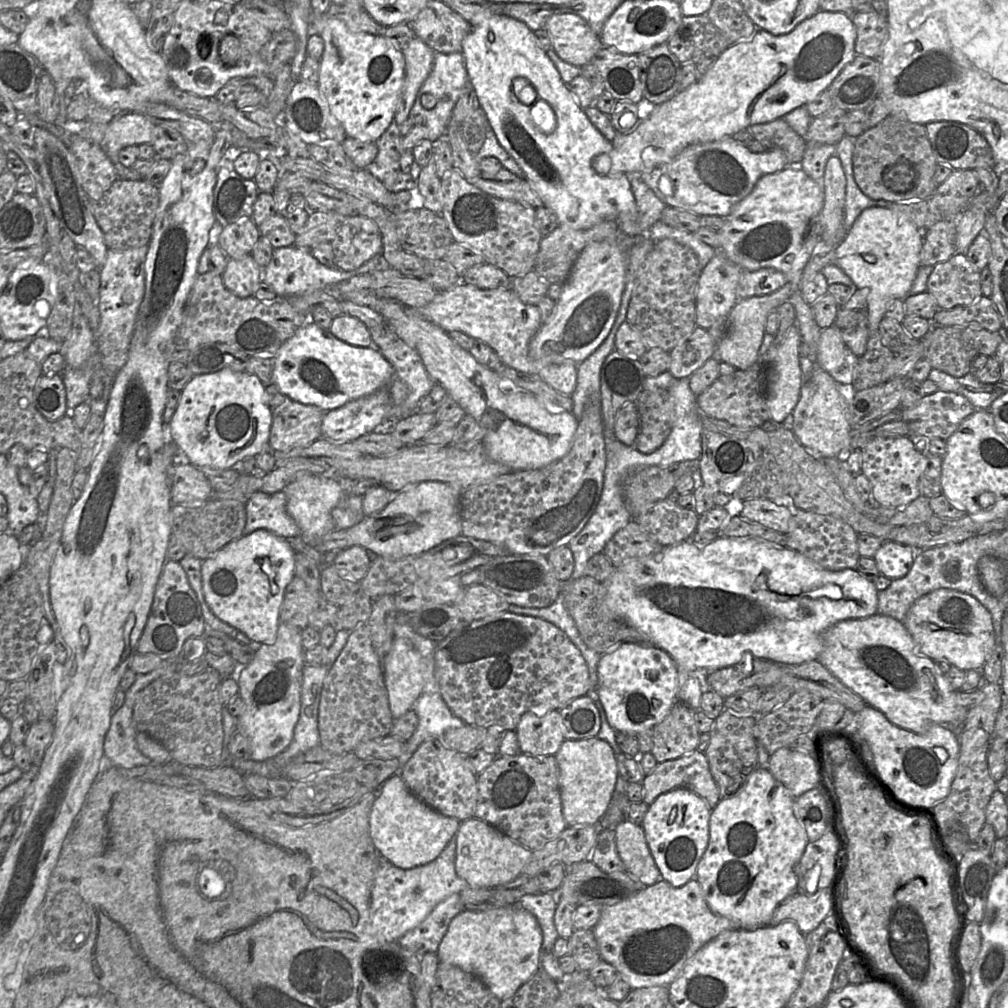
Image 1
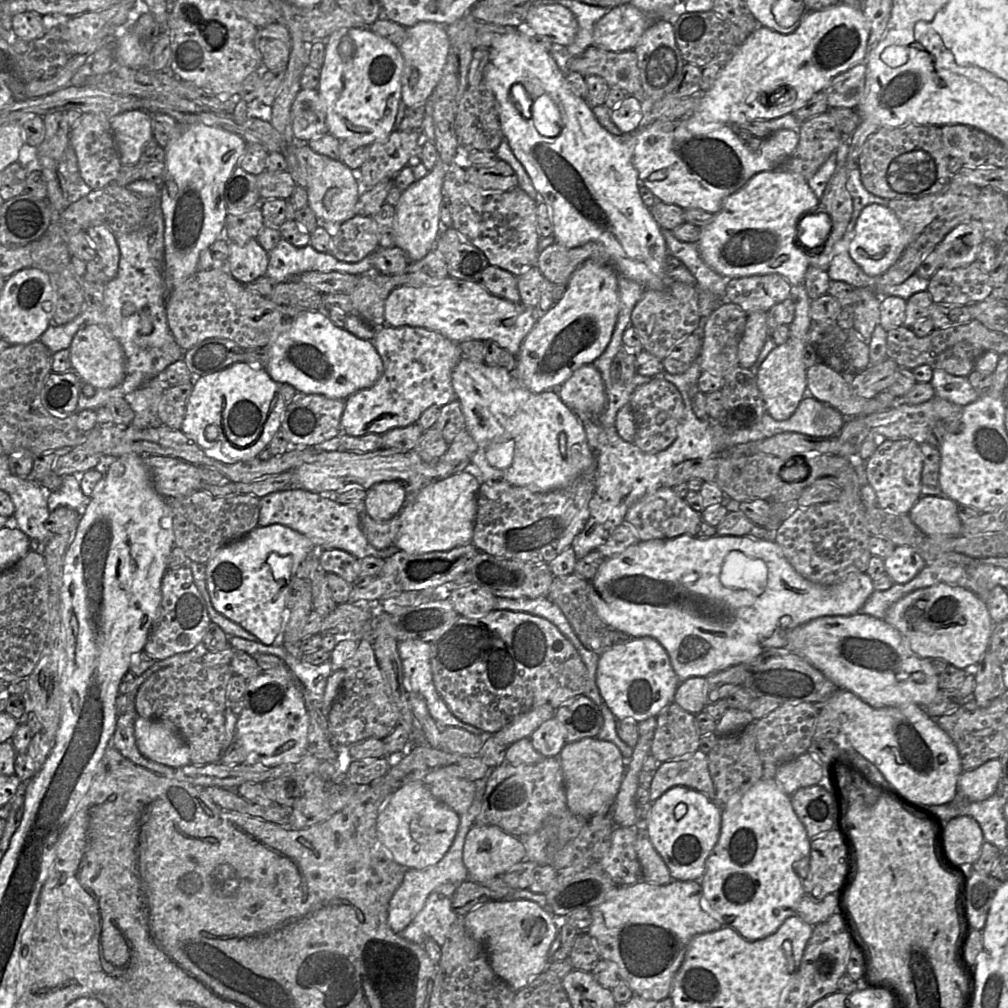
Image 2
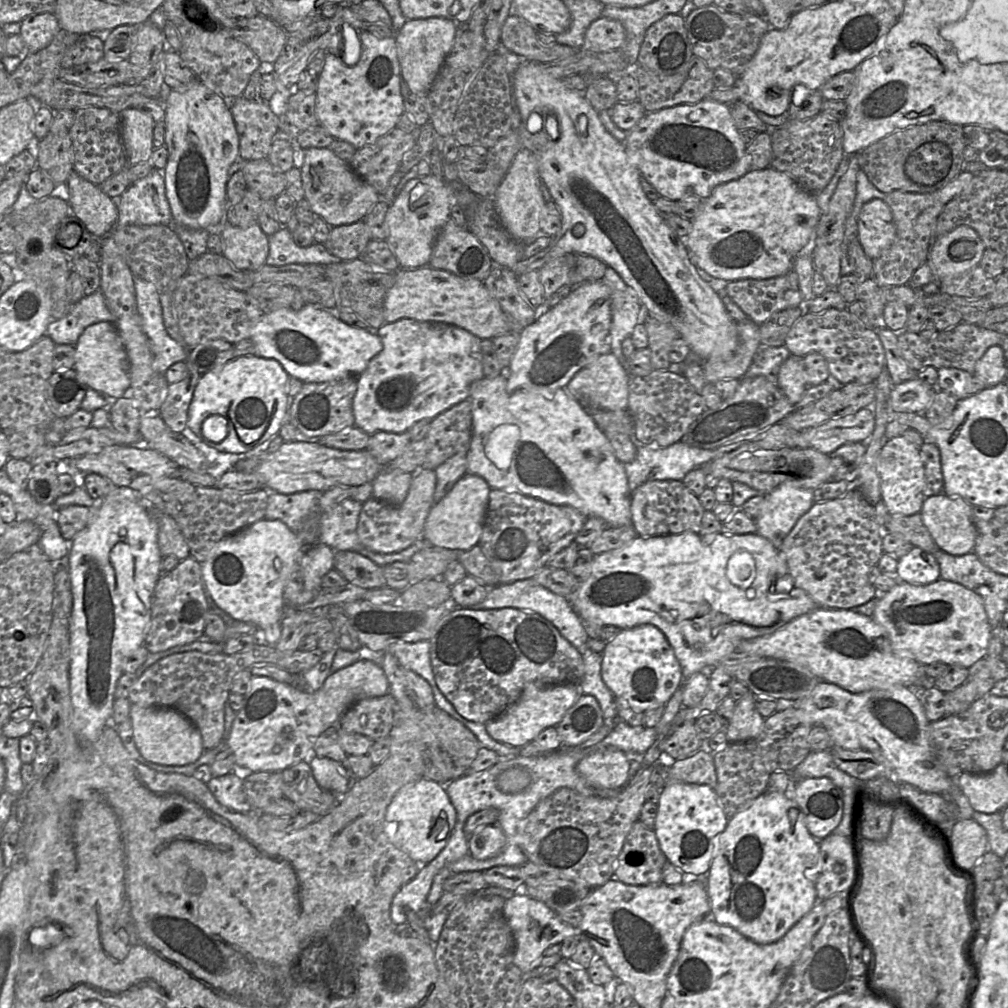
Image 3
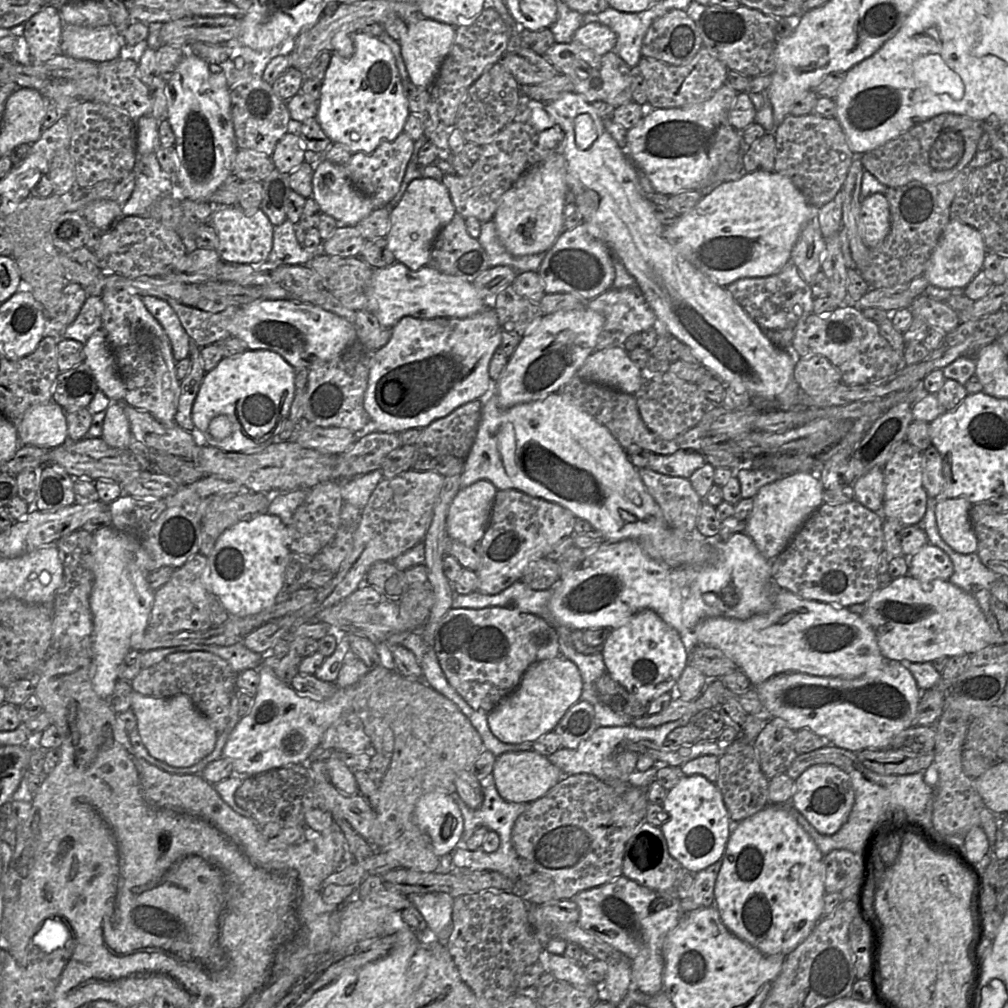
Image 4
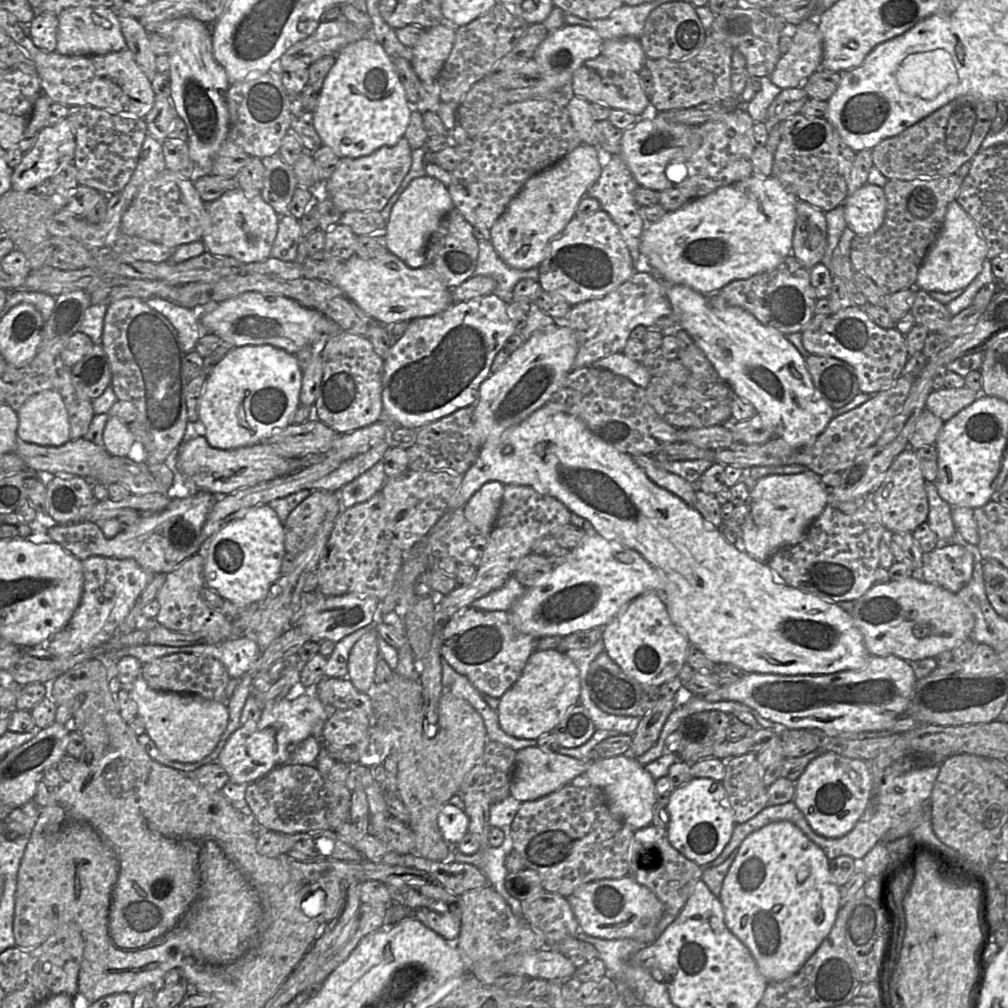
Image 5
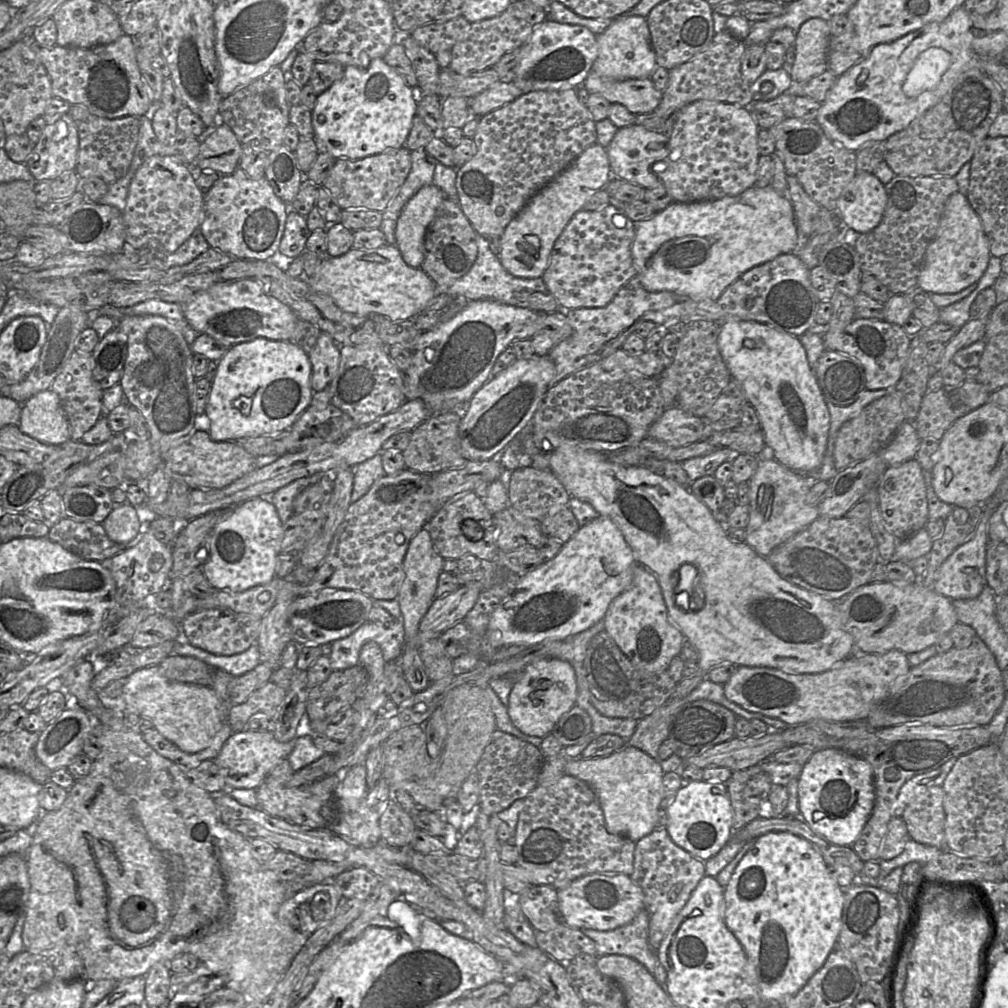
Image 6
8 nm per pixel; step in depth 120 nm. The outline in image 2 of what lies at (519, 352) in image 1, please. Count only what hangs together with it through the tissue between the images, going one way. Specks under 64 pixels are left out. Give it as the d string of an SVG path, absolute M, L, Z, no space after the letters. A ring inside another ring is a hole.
M448 276L437 286L395 288L384 305L385 324L392 327L421 327L440 333L461 343L467 340L491 340L513 355L518 355L521 344L540 317L535 307L528 307L497 297L480 282ZM593 363L575 370L557 391L573 411L600 415L607 404L604 382Z

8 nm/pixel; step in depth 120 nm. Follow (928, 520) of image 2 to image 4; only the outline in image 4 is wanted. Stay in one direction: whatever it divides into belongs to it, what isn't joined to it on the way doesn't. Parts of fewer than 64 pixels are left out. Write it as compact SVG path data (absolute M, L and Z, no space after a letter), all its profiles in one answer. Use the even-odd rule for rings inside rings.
M963 497L939 498L935 507L936 522L944 542L961 554L977 552L977 537L970 519L973 505Z

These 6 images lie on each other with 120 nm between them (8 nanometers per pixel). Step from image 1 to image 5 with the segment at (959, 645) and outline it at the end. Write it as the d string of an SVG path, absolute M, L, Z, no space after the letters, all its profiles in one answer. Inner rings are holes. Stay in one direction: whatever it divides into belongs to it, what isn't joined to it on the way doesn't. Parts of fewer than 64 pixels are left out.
M919 575L875 583L855 601L851 612L866 650L872 656L897 656L905 661L935 658L972 637L974 617L956 593L928 582Z

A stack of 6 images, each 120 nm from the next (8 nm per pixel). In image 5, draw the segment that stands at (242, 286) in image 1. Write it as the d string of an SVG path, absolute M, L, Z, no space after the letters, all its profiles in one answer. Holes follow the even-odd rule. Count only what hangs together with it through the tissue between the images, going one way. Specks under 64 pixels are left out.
M237 186L225 192L216 200L206 204L205 208L208 212L207 233L202 238L206 251L215 256L232 258L241 264L261 262L270 257L271 249L277 235L280 217L275 210L263 200L261 194L248 198Z

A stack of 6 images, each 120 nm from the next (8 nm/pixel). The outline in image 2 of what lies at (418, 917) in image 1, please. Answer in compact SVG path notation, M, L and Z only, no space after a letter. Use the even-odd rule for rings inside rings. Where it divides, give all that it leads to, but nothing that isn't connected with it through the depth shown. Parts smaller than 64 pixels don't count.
M458 827L451 847L439 862L423 869L407 869L402 883L394 892L388 906L388 923L395 933L401 933L412 922L424 907L431 892L438 886L444 883L460 884L469 879L463 863L462 839L462 828Z

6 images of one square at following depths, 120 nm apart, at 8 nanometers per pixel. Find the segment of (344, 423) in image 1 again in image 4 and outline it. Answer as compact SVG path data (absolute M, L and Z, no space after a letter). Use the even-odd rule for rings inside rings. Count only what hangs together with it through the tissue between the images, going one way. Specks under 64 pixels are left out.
M492 306L467 318L401 318L391 328L388 343L371 352L368 385L363 402L369 417L366 425L368 433L375 431L399 434L412 428L423 429L468 402L486 398L492 391L489 363L500 346L502 332L503 328Z

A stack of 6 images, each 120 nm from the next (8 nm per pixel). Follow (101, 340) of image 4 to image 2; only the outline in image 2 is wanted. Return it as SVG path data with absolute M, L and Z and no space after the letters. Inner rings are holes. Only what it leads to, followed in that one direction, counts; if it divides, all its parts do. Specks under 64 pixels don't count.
M97 324L86 325L74 335L68 348L71 370L83 383L96 388L112 388L120 384L125 376L125 354L120 342L106 329Z

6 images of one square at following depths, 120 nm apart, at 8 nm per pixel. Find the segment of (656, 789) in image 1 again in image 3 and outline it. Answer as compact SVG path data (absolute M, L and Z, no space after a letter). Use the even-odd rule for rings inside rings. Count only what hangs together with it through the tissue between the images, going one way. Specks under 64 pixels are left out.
M707 741L692 755L675 759L669 768L669 779L684 783L708 785L715 790L717 776L713 753L708 749Z

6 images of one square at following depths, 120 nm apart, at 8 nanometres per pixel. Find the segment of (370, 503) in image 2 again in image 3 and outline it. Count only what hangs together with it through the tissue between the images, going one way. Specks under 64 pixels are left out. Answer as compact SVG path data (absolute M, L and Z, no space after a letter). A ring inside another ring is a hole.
M382 470L372 481L372 497L400 505L408 494L412 477L413 474L400 470Z

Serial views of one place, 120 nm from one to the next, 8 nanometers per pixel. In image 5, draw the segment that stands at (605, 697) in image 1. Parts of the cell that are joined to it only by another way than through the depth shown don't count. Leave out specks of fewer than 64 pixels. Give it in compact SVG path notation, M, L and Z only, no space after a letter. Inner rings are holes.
M650 590L630 601L603 628L604 647L609 657L623 670L644 686L660 687L665 682L676 677L686 663L689 639L685 631L676 626L667 611L662 591Z

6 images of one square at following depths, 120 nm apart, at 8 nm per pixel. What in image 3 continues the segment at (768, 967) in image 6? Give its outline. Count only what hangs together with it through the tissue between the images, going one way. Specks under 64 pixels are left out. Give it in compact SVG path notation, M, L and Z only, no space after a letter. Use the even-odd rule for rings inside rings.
M768 789L729 817L725 830L717 838L716 852L705 875L711 917L717 924L729 926L753 942L778 941L818 902L815 883L805 876L806 870L816 864L818 854L819 842L807 829L805 816L791 798L791 791L780 793Z

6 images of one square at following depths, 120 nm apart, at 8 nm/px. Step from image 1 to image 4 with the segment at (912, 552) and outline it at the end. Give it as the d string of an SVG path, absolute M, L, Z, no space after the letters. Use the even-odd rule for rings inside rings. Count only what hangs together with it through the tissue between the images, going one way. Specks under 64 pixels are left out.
M929 543L907 558L909 561L908 575L924 584L930 584L936 579L949 581L954 571L949 556L942 549Z

